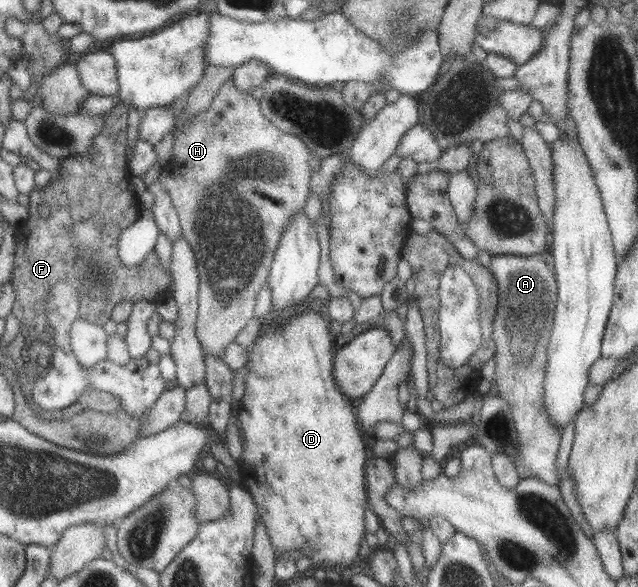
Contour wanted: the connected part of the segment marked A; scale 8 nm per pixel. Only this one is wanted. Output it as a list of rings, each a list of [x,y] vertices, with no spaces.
[[[547,252],[535,255],[498,255],[490,259],[491,270],[498,287],[497,313],[492,325],[492,338],[495,344],[495,385],[497,393],[509,406],[514,428],[520,443],[520,451],[515,459],[518,475],[523,479],[537,477],[551,485],[558,484],[556,459],[562,431],[546,414],[543,405],[545,362],[547,346],[557,301],[557,286]]]

